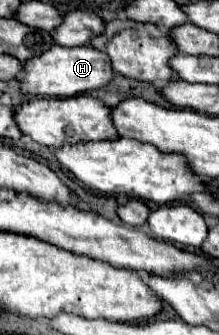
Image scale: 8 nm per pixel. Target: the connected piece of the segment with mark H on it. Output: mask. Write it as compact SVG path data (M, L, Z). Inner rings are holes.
M89 44L81 46L81 48L53 46L53 50L47 50L45 54L27 60L23 70L25 70L23 92L35 94L35 96L57 96L57 98L99 90L105 84L109 84L115 76L109 56L101 50L95 50Z

